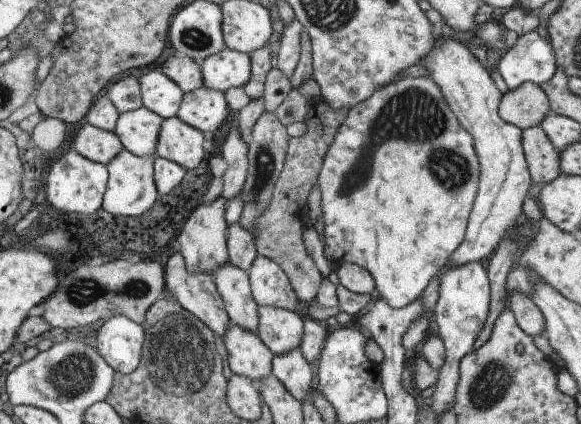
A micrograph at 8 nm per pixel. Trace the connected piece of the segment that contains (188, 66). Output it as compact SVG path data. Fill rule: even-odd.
M170 55L162 65L162 73L172 81L183 94L203 86L200 66L184 55Z

